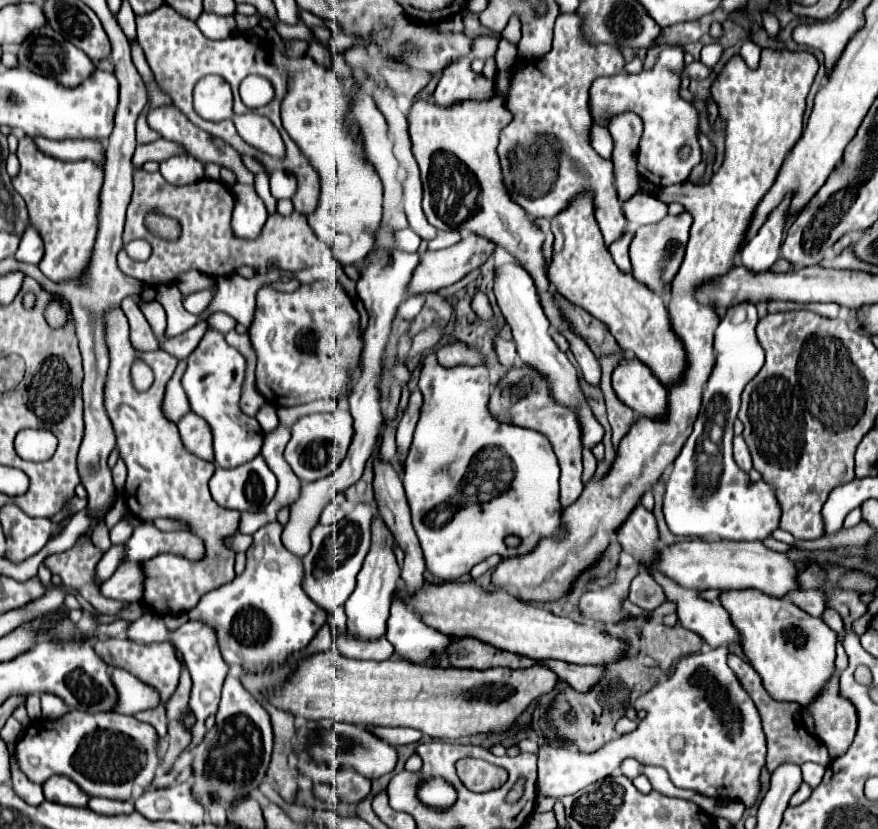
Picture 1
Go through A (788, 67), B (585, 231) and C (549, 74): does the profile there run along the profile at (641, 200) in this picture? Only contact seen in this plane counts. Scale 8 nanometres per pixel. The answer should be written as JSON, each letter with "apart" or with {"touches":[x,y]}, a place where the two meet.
{"A":{"touches":[660,198]},"B":"apart","C":{"touches":[624,215]}}

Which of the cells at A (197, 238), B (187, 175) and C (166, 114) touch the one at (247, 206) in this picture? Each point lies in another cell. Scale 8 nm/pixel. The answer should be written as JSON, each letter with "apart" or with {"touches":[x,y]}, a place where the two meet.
{"A":{"touches":[231,221]},"B":"apart","C":{"touches":[244,183]}}

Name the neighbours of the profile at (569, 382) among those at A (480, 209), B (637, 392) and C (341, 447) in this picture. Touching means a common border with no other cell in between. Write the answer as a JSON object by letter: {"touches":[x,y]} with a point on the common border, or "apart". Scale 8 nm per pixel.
{"A":{"touches":[535,291]},"B":"apart","C":"apart"}

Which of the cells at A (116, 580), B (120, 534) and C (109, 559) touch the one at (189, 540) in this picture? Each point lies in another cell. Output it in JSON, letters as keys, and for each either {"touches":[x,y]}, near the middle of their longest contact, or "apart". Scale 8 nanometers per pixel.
{"A":{"touches":[134,560]},"B":{"touches":[130,536]},"C":{"touches":[125,552]}}

